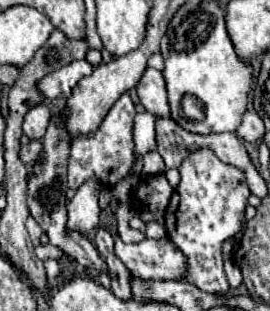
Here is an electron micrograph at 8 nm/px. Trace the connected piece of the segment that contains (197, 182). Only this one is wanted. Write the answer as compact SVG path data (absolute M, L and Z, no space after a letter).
M198 149L180 165L182 181L166 207L166 233L188 257L186 281L206 293L226 293L230 289L222 267L222 243L240 233L250 189L242 169L222 163L210 149Z

